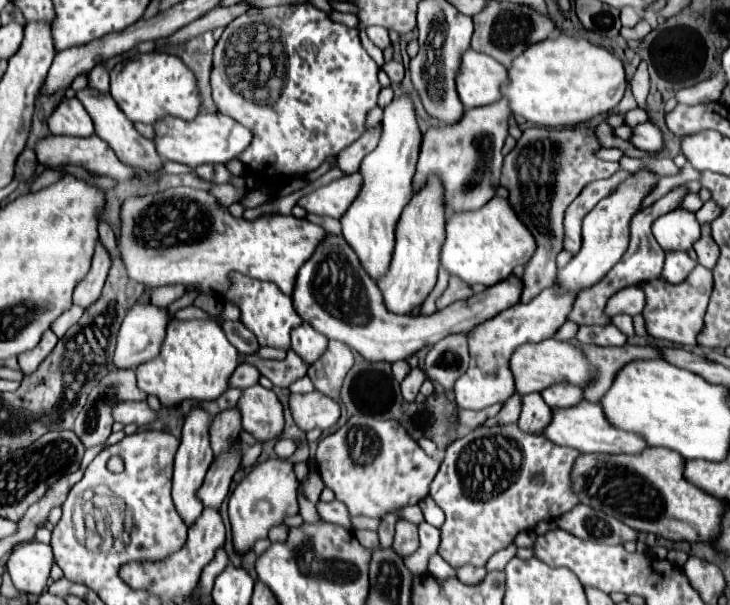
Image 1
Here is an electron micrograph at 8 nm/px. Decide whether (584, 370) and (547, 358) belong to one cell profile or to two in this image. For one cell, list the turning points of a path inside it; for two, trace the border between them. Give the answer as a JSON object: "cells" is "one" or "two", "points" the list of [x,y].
{"cells":"one","points":[[566,359]]}

